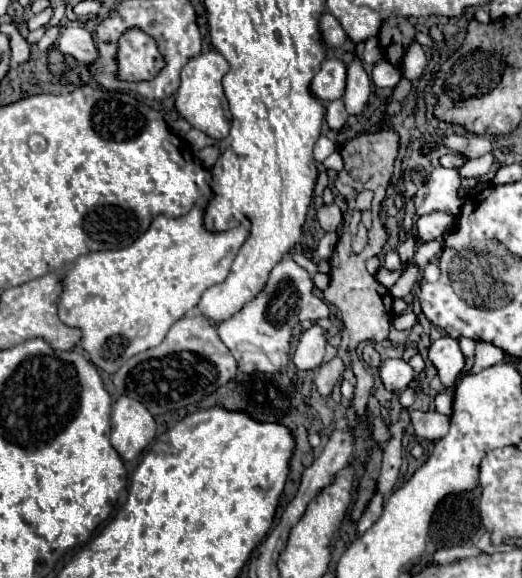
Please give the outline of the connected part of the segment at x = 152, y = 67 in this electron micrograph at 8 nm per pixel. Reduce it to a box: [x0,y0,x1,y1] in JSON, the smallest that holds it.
[116,28,166,82]

